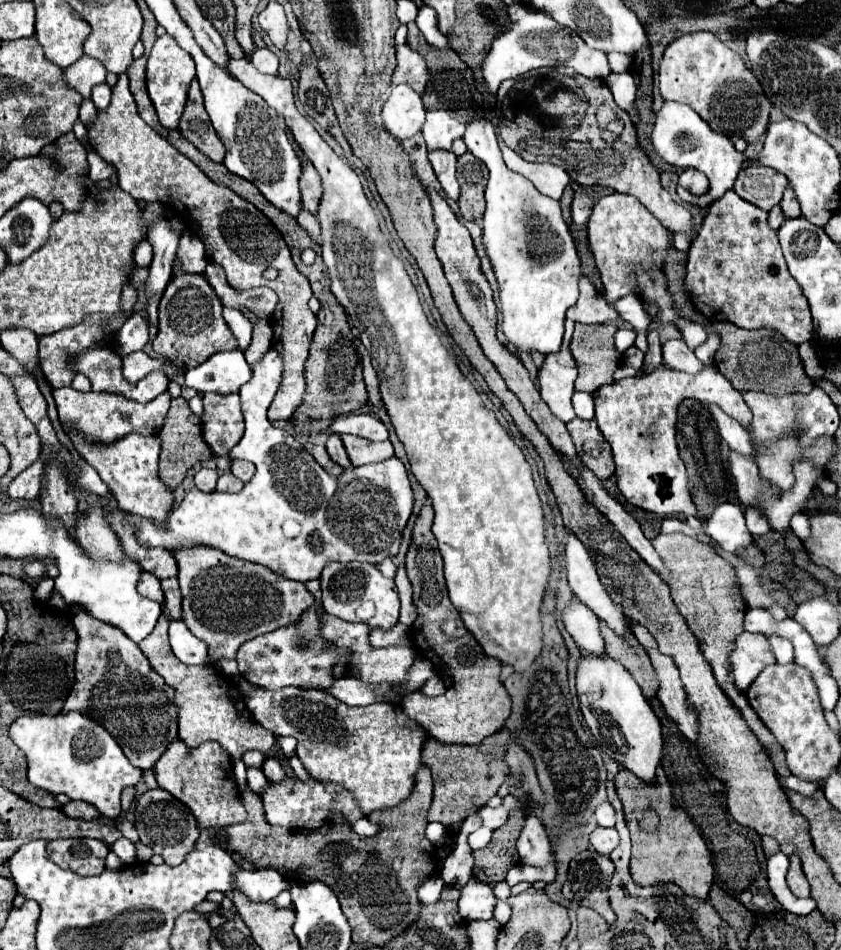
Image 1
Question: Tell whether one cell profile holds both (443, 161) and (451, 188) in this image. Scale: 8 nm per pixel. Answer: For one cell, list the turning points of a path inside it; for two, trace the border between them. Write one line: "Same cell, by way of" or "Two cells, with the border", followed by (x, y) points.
Same cell, by way of (450, 171)

